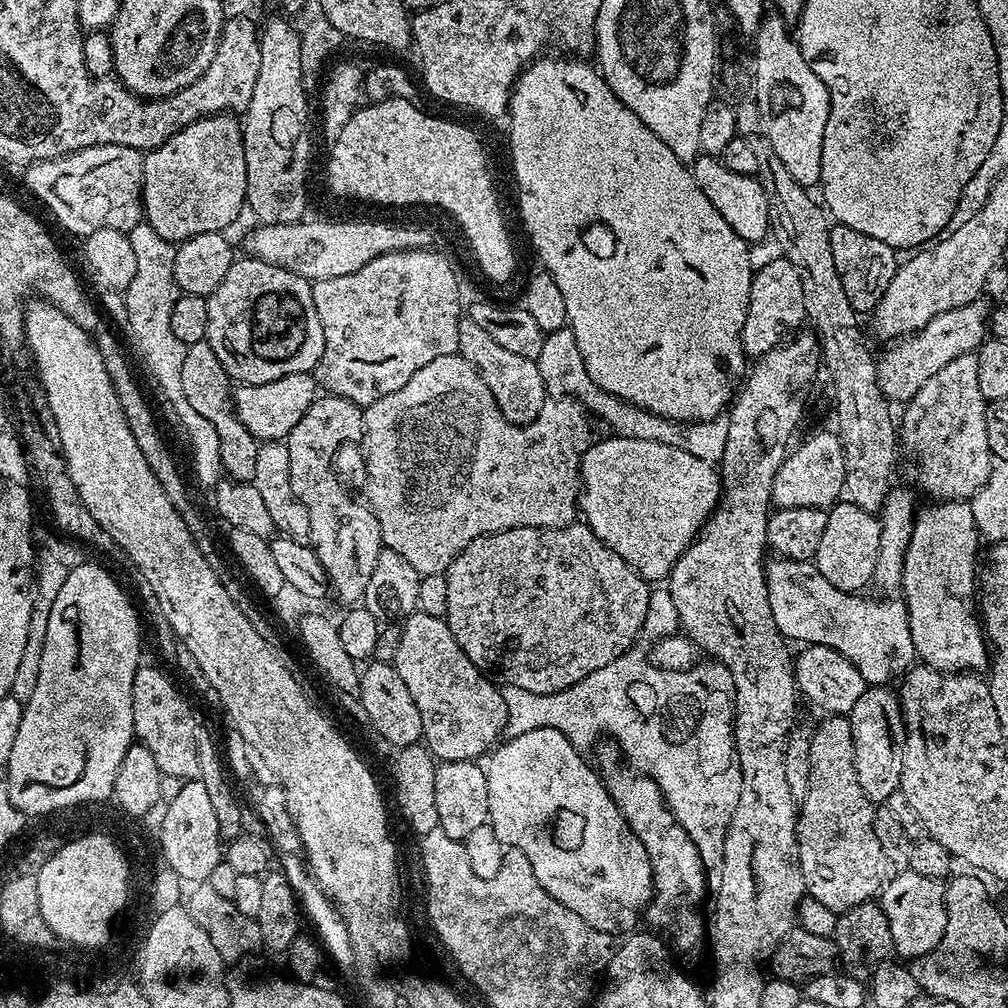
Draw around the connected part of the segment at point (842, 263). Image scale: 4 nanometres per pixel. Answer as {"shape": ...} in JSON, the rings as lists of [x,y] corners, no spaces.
{"shape":[[[837,223],[831,229],[829,238],[830,248],[833,250],[836,276],[841,280],[846,298],[849,299],[857,313],[871,313],[894,278],[898,267],[897,249],[878,238],[862,234],[841,223]]]}

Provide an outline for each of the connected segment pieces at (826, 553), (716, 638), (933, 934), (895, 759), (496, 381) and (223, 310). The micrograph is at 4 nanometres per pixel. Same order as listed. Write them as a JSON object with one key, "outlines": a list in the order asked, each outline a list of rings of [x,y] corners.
{"outlines":[[[[836,502],[831,505],[828,521],[817,546],[814,563],[822,576],[838,590],[859,593],[859,588],[872,584],[872,575],[878,562],[881,521],[875,515],[862,510],[851,502]]],[[[732,476],[732,488],[736,488],[736,492],[732,492],[732,508],[717,507],[716,511],[712,513],[710,524],[713,524],[716,528],[711,528],[711,526],[705,527],[702,535],[685,548],[684,553],[676,559],[676,565],[674,565],[670,575],[667,577],[666,588],[667,591],[671,592],[672,601],[678,610],[680,628],[683,631],[688,631],[689,637],[687,636],[687,639],[689,641],[692,639],[694,643],[701,644],[704,647],[701,649],[707,655],[719,659],[727,671],[734,674],[736,679],[736,698],[748,700],[748,696],[770,696],[770,690],[769,688],[764,688],[764,684],[772,680],[772,655],[774,652],[786,651],[786,640],[775,626],[774,618],[771,616],[770,598],[767,596],[767,582],[765,580],[766,550],[760,546],[760,540],[767,544],[769,543],[767,524],[770,510],[764,507],[764,488],[756,488],[756,484],[744,484],[744,488],[740,488],[740,484],[736,484],[736,476]]],[[[900,870],[895,874],[897,876],[893,880],[891,877],[883,885],[878,896],[880,909],[884,912],[885,922],[888,924],[892,947],[897,957],[923,958],[940,945],[940,940],[944,936],[946,926],[945,885],[939,880],[922,877],[921,874],[909,870]]],[[[872,686],[854,702],[850,713],[852,721],[852,741],[856,751],[856,771],[860,774],[860,785],[864,792],[874,802],[888,802],[893,795],[897,795],[900,786],[900,774],[902,772],[902,754],[904,753],[904,738],[906,735],[906,715],[902,707],[899,695],[891,692],[888,686]]],[[[467,318],[461,319],[460,322],[458,346],[458,354],[475,366],[477,374],[486,382],[498,410],[509,424],[531,424],[540,415],[546,399],[546,389],[536,361],[521,358],[518,354],[510,354],[510,350],[498,346],[498,342],[494,342],[494,338],[486,334],[486,330],[480,329],[474,321]]],[[[247,258],[248,260],[233,259],[230,270],[226,270],[226,276],[222,278],[218,287],[212,291],[212,295],[207,297],[208,317],[205,324],[206,342],[214,350],[214,354],[218,354],[218,362],[222,362],[222,366],[228,372],[229,377],[233,381],[245,384],[269,384],[275,380],[286,378],[290,374],[298,374],[299,372],[311,373],[317,367],[322,358],[322,354],[326,351],[326,341],[324,338],[324,324],[320,320],[320,315],[316,309],[316,299],[312,296],[313,285],[305,276],[299,276],[297,272],[286,270],[277,264],[268,264],[264,260],[255,258]]]]}

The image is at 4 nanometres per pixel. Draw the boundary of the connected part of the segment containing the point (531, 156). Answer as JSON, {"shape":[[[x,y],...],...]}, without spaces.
{"shape":[[[568,58],[572,60],[552,60],[545,66],[544,72],[536,72],[533,76],[528,76],[519,81],[515,85],[514,93],[510,98],[510,116],[512,112],[512,129],[508,132],[508,144],[512,147],[512,172],[516,175],[516,180],[520,183],[520,188],[529,196],[529,200],[524,204],[524,224],[528,227],[528,236],[532,239],[532,244],[536,247],[536,252],[540,255],[540,260],[543,267],[549,274],[558,282],[558,290],[562,290],[562,298],[566,298],[566,314],[568,315],[568,324],[571,327],[574,338],[578,342],[578,350],[584,359],[584,365],[588,371],[587,376],[593,379],[604,391],[608,391],[611,395],[616,396],[618,399],[624,400],[628,404],[634,404],[639,408],[644,408],[647,412],[652,412],[654,415],[664,416],[666,419],[675,421],[715,421],[720,415],[719,412],[729,404],[733,399],[732,394],[732,376],[736,376],[740,372],[740,367],[744,364],[744,356],[740,353],[740,344],[742,348],[742,329],[744,327],[744,317],[748,306],[748,295],[752,289],[752,278],[754,275],[754,263],[748,257],[749,245],[744,242],[727,225],[725,218],[711,205],[710,199],[707,198],[699,186],[693,173],[689,171],[686,165],[681,162],[674,154],[674,150],[670,150],[670,146],[666,146],[666,142],[662,142],[658,137],[647,128],[638,117],[622,101],[616,96],[612,90],[612,85],[608,83],[607,79],[595,67],[591,68],[588,64],[583,64],[583,59]]]}

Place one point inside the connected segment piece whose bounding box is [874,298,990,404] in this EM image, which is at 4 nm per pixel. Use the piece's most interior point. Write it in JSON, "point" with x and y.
{"point":[911,363]}

